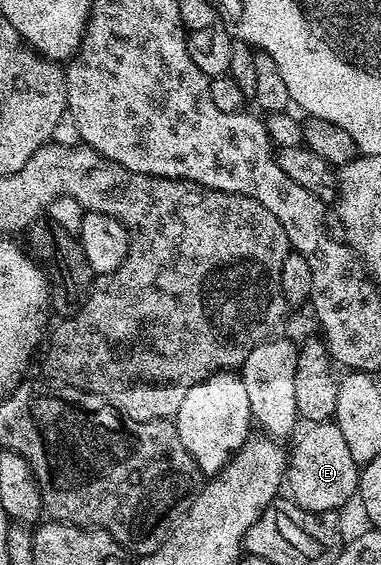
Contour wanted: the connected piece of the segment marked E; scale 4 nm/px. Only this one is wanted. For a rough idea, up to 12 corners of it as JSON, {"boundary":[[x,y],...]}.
{"boundary":[[301,421],[286,488],[308,513],[355,497],[360,464],[335,421]]}

